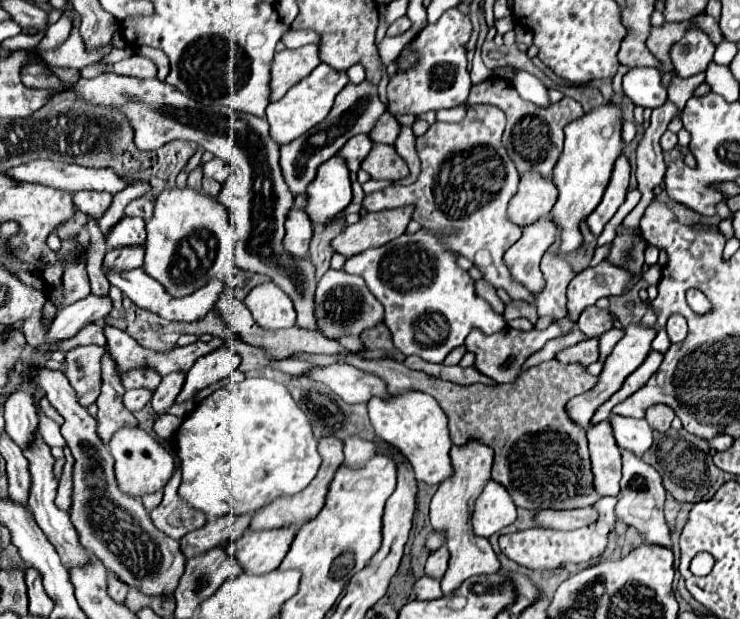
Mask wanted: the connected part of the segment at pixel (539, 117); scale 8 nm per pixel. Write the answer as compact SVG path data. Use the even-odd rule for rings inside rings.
M489 77L483 83L477 83L477 85L471 87L471 93L469 93L465 105L437 111L437 121L449 121L449 123L461 121L463 115L467 113L467 107L469 105L477 105L477 103L495 105L507 115L507 127L505 127L505 133L503 133L503 145L505 145L511 161L517 165L519 175L523 175L527 171L537 171L543 177L551 175L553 165L557 163L557 159L561 155L561 149L563 149L563 141L565 141L563 129L565 129L565 125L585 115L581 103L577 103L571 97L563 97L559 103L551 103L549 107L539 107L539 105L535 105L531 101L521 99L519 93L513 89L513 85L507 79Z

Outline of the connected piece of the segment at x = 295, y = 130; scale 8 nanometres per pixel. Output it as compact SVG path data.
M321 63L317 65L311 75L307 75L305 79L301 79L295 87L291 87L287 91L287 95L275 103L271 103L267 107L267 121L269 121L269 131L271 137L277 145L285 145L297 137L301 137L303 133L307 133L311 127L315 127L319 121L323 121L329 113L329 109L333 107L333 99L335 95L349 83L347 75L343 71L335 71L333 67Z

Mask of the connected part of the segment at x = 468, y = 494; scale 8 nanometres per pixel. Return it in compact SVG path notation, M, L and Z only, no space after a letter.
M469 441L469 445L453 445L451 465L453 465L453 473L443 483L439 483L437 493L431 499L431 525L435 531L445 535L445 545L451 553L449 569L441 579L443 595L455 593L455 589L461 587L461 583L473 575L489 575L501 569L489 539L477 537L471 529L471 515L473 515L471 505L479 497L485 481L491 475L493 449L489 449L489 445L481 445L481 441Z

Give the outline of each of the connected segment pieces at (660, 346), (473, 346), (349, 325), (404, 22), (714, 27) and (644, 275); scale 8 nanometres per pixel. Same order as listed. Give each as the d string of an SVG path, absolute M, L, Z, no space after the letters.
M657 329L657 337L653 339L653 349L665 353L669 349L669 345L671 345L671 341L667 337L667 331L665 329Z
M565 317L565 319L553 321L547 329L541 329L541 331L539 331L539 329L517 331L517 329L507 327L507 329L503 329L503 331L499 331L499 333L483 335L479 329L473 329L473 333L469 333L469 337L465 339L465 347L467 347L467 351L473 351L473 353L477 355L475 367L477 367L483 375L491 377L491 379L497 381L497 383L513 383L515 377L519 375L521 365L525 363L525 359L527 359L529 355L533 355L535 351L539 351L549 339L559 337L559 335L571 331L573 325L575 325L575 321L569 321L569 317Z
M329 269L317 283L317 293L315 293L317 331L329 339L339 339L347 335L359 337L365 329L383 323L383 313L385 313L383 305L373 297L373 293L369 293L369 287L357 275Z
M401 17L401 19L397 19L397 21L395 21L395 23L387 29L387 36L393 37L396 35L401 35L401 33L405 33L409 27L411 27L409 17Z
M701 13L701 15L693 17L693 21L695 21L701 29L705 29L707 35L711 35L711 39L713 39L715 45L721 43L721 31L719 31L719 25L717 25L717 21L715 21L713 17L709 17L707 13Z
M659 264L652 265L647 271L641 273L641 279L648 281L649 285L657 285L662 277L662 267Z

